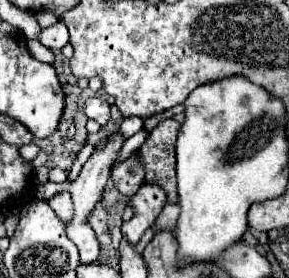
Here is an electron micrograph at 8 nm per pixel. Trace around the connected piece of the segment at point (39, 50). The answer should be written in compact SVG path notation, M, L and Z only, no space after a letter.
M29 41L27 47L29 47L29 53L31 53L35 59L45 61L45 63L51 63L51 61L53 61L53 51L47 49L47 47L43 47L41 43L37 43L37 41Z

